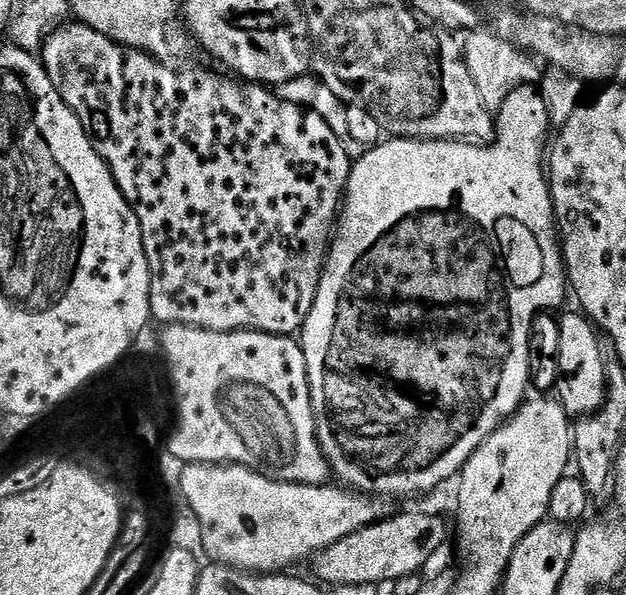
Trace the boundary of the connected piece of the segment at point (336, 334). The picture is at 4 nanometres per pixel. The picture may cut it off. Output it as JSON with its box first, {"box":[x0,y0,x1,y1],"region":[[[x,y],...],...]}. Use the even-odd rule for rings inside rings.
{"box":[301,86,569,501],"region":[[[538,86],[518,87],[513,93],[509,93],[509,97],[505,97],[505,101],[499,106],[498,112],[493,119],[493,141],[488,142],[486,145],[480,145],[475,141],[456,141],[454,139],[405,139],[402,137],[391,137],[388,138],[388,143],[380,141],[374,147],[364,150],[362,152],[363,156],[360,159],[356,158],[352,162],[351,176],[347,182],[346,196],[341,204],[341,214],[337,220],[331,253],[327,256],[327,265],[323,269],[323,276],[317,289],[317,297],[313,301],[313,309],[309,313],[307,322],[304,323],[301,332],[301,346],[305,353],[307,380],[309,381],[311,404],[315,414],[315,432],[319,438],[323,456],[326,457],[334,478],[344,488],[354,489],[364,495],[386,495],[395,501],[400,501],[399,499],[405,498],[406,495],[423,495],[426,491],[435,491],[442,483],[447,483],[450,479],[454,480],[459,472],[462,471],[463,466],[469,461],[471,454],[523,406],[525,402],[523,394],[526,393],[527,382],[531,379],[531,322],[534,321],[535,314],[542,307],[559,307],[563,303],[563,298],[569,295],[567,273],[563,266],[561,239],[557,234],[557,220],[555,218],[555,210],[551,204],[551,188],[545,178],[545,148],[549,143],[547,130],[551,127],[551,119],[553,123],[552,108]]]}

